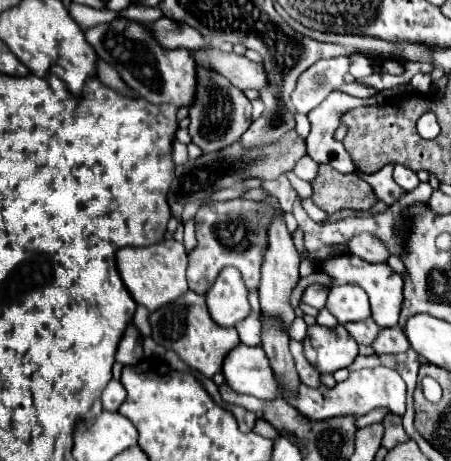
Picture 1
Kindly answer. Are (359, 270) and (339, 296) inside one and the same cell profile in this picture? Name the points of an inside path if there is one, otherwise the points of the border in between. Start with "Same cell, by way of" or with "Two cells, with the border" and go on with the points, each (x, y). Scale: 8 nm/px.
Two cells, with the border (331, 287), (353, 285), (354, 287), (362, 288), (362, 291), (365, 291), (366, 295), (368, 296), (372, 317)

